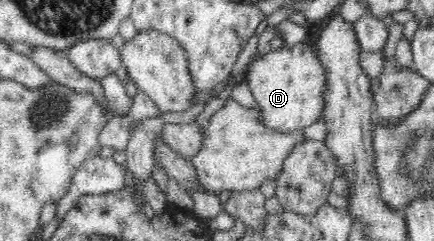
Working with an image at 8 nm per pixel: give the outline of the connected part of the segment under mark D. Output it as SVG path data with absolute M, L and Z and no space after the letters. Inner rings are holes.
M300 42L294 46L283 47L253 57L248 71L243 75L256 102L260 122L270 130L293 132L322 119L323 99L321 89L324 88L325 71L317 53Z

